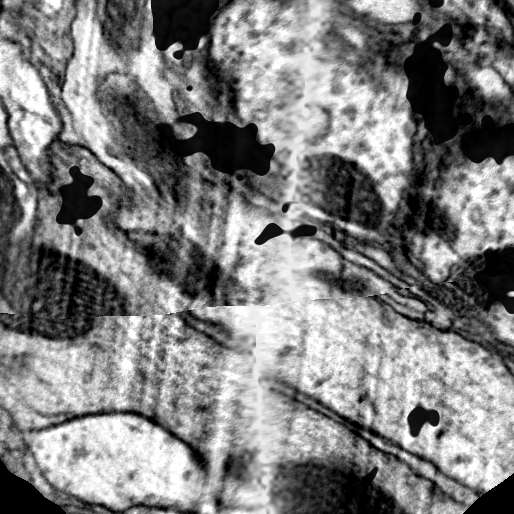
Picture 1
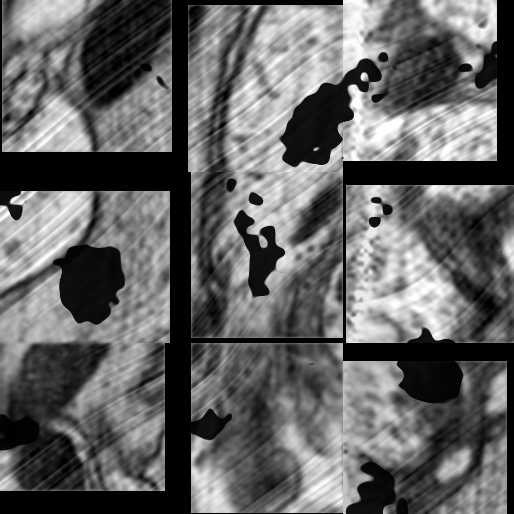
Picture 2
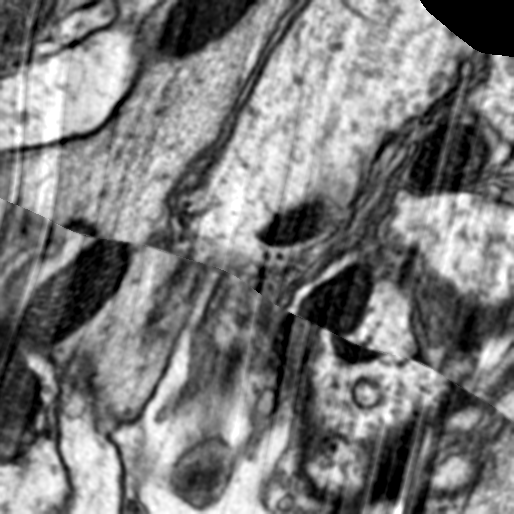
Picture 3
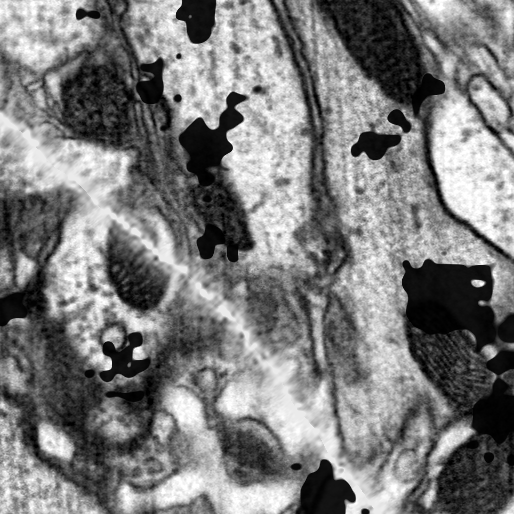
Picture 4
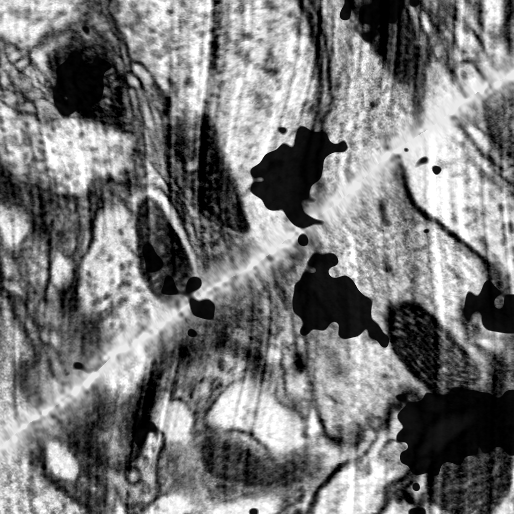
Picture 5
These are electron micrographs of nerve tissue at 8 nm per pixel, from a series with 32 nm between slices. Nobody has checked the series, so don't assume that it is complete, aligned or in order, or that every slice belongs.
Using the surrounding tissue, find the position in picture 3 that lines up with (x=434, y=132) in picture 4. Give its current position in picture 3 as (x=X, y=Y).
(x=135, y=67)

